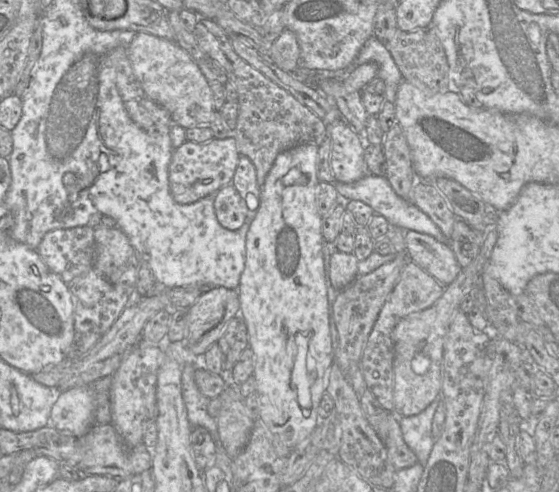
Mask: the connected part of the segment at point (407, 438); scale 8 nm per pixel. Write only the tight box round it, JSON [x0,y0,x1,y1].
[389,391,442,466]

